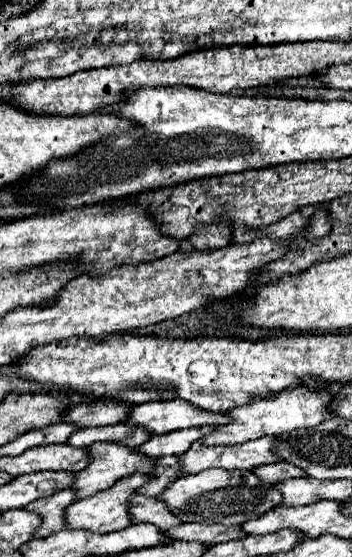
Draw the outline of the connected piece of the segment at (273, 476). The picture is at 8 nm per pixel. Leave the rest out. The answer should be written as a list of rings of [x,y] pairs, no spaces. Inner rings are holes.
[[[273,463],[273,465],[261,465],[261,467],[255,467],[253,473],[257,473],[257,477],[261,477],[261,481],[267,481],[267,483],[279,483],[283,479],[289,479],[289,477],[303,477],[305,473],[301,473],[301,469],[297,469],[295,465],[289,465],[289,463]]]

